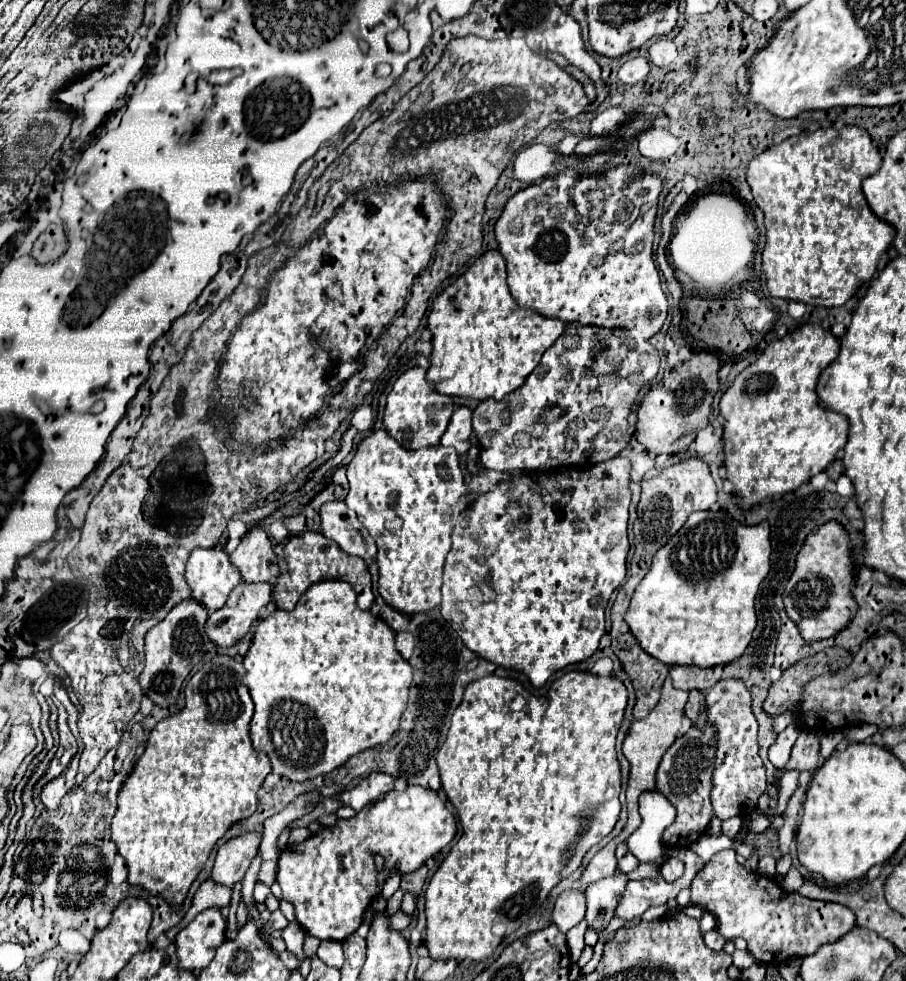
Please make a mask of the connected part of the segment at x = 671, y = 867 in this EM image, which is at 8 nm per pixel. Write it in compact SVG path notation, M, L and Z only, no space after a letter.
M670 857L670 859L662 865L662 877L664 877L668 883L676 881L682 873L684 873L684 863L682 863L680 859L676 859L676 857Z

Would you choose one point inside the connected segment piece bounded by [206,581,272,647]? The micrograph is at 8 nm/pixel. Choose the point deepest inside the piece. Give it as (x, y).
(231, 622)

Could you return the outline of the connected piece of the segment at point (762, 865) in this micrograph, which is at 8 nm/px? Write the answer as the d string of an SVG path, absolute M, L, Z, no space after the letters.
M770 855L760 857L758 873L760 873L760 875L764 875L764 877L774 877L774 875L776 875L776 859L774 859L774 857L770 857Z

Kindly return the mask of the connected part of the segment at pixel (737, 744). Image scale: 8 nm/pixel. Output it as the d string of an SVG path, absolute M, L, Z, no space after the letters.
M730 677L720 679L706 693L708 721L718 729L718 755L716 773L712 777L712 805L714 815L728 819L734 815L748 815L758 805L758 797L766 791L766 771L762 759L758 757L758 721L752 715L752 699L742 679Z

